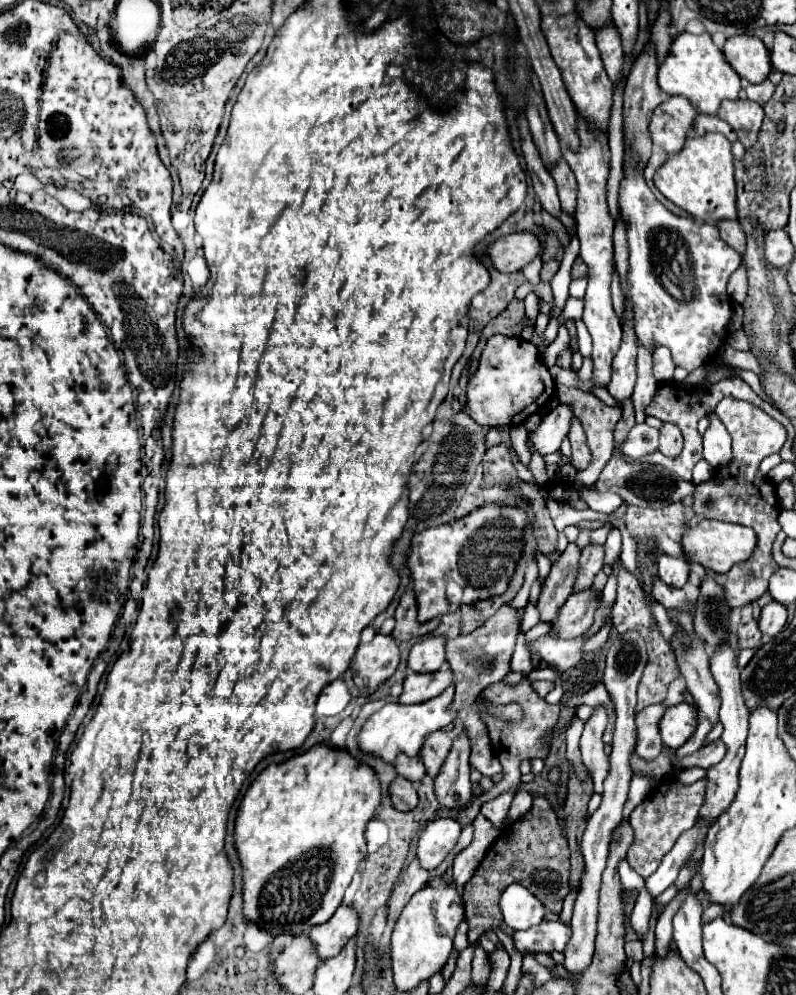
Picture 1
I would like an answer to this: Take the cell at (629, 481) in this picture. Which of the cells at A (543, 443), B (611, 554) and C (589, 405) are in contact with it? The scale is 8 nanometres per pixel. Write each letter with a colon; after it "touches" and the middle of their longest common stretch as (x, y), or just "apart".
A: apart
B: apart
C: touches (604, 466)

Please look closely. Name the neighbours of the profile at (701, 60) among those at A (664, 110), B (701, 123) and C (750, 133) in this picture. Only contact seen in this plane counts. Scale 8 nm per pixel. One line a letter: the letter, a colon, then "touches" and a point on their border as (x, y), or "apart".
A: touches (685, 97)
B: touches (705, 113)
C: touches (724, 100)

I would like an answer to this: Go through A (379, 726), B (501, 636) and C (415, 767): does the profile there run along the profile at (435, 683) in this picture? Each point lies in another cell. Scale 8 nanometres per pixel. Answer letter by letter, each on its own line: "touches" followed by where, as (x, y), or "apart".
A: touches (425, 701)
B: touches (451, 672)
C: apart

